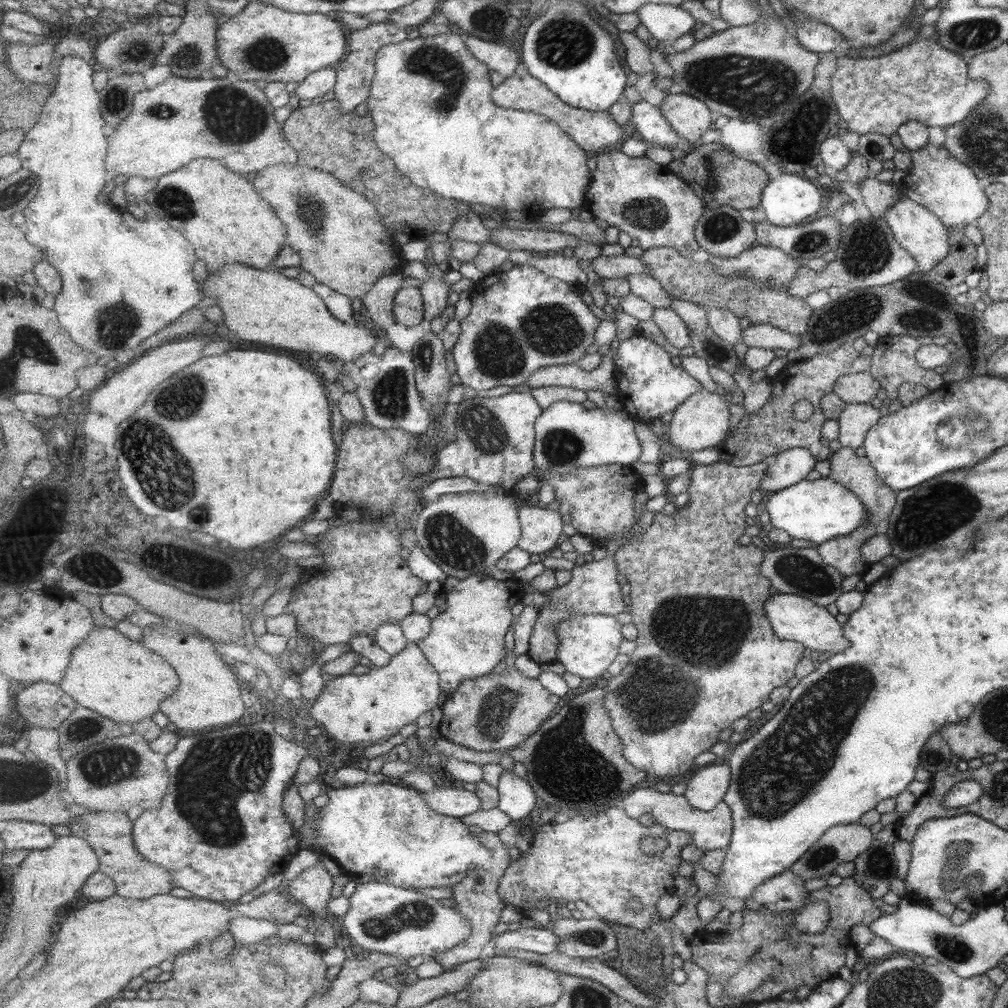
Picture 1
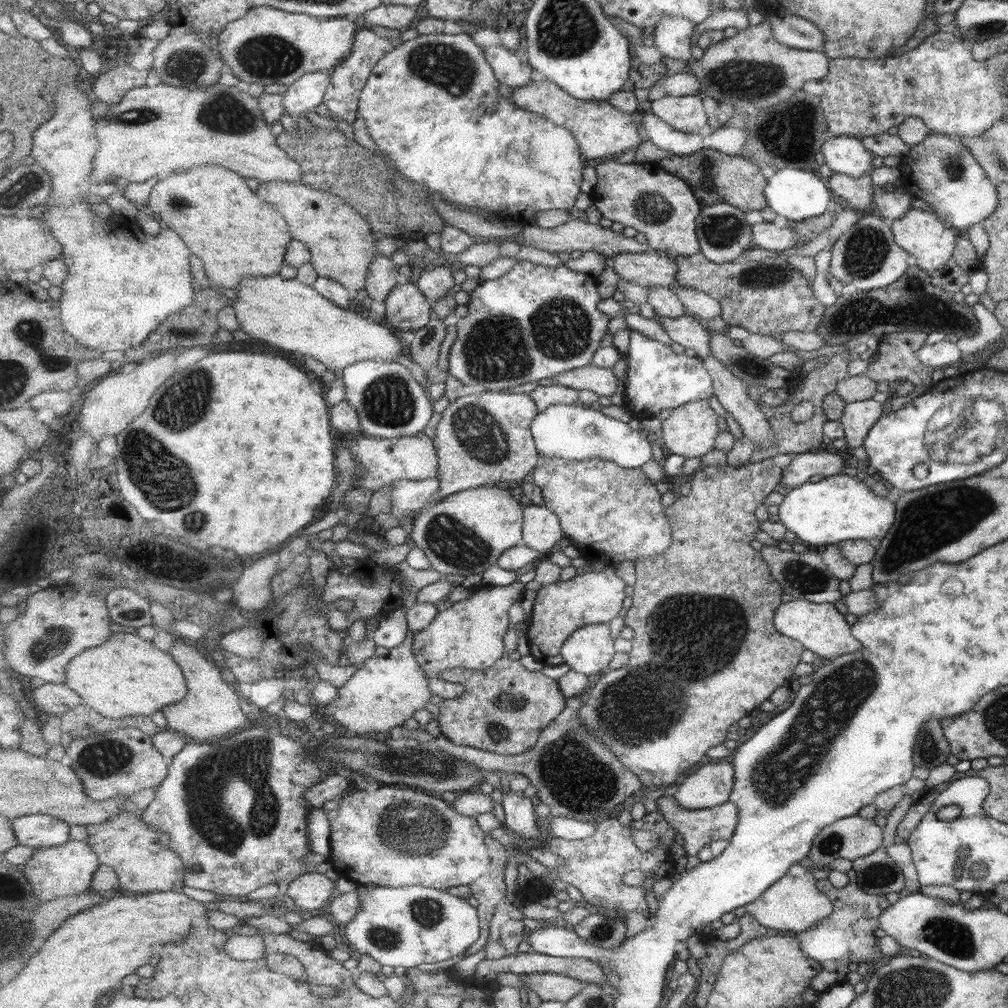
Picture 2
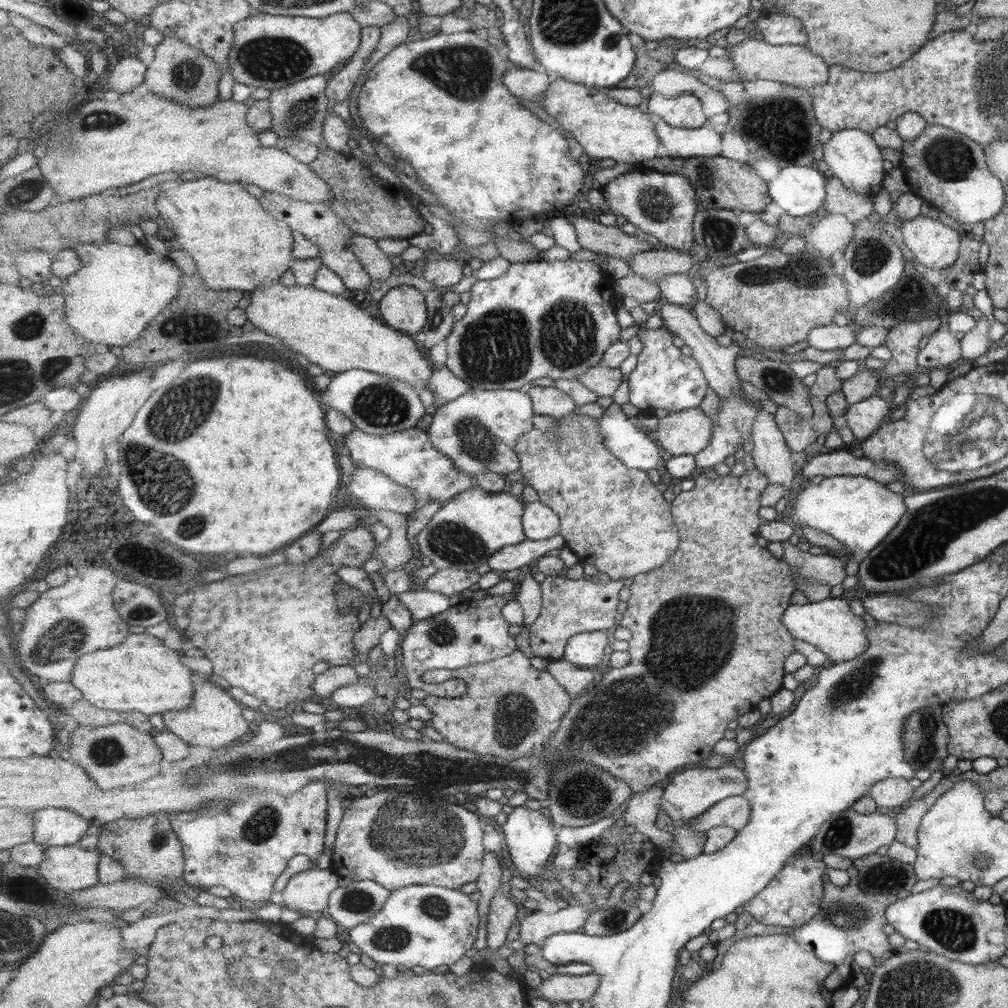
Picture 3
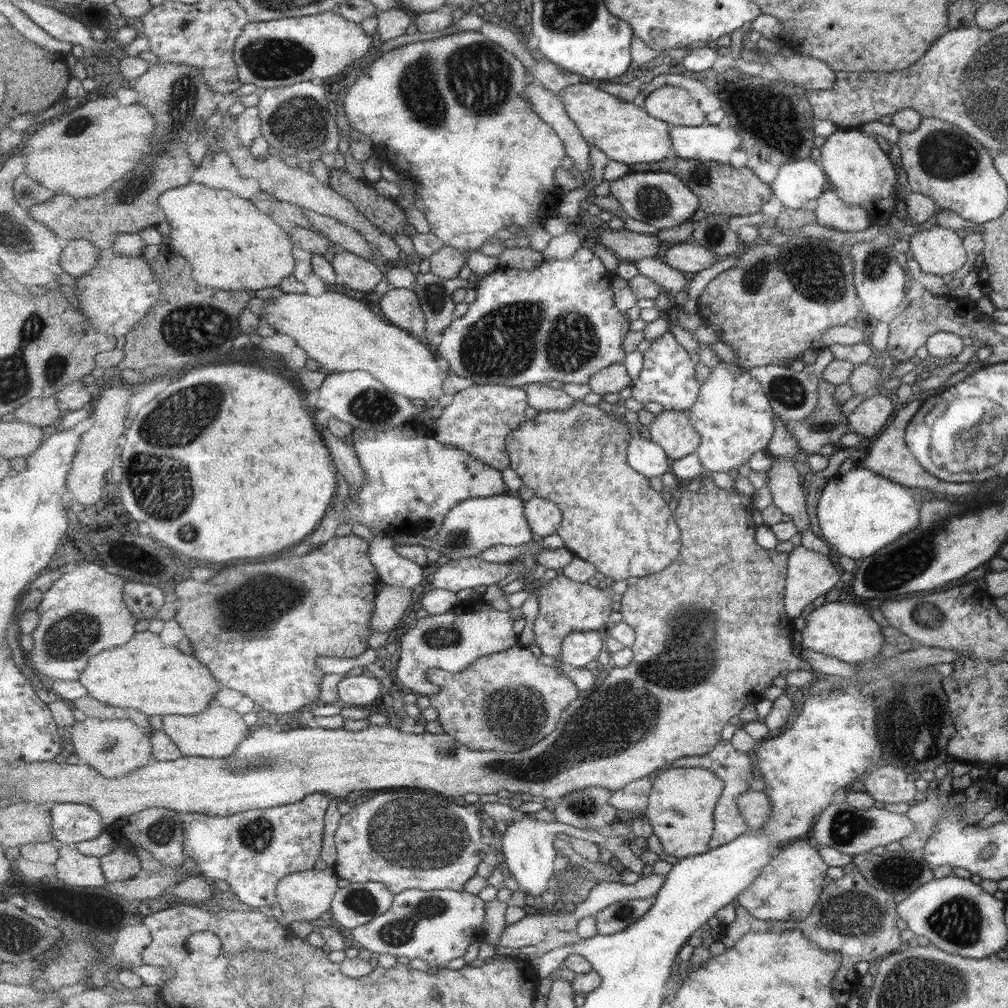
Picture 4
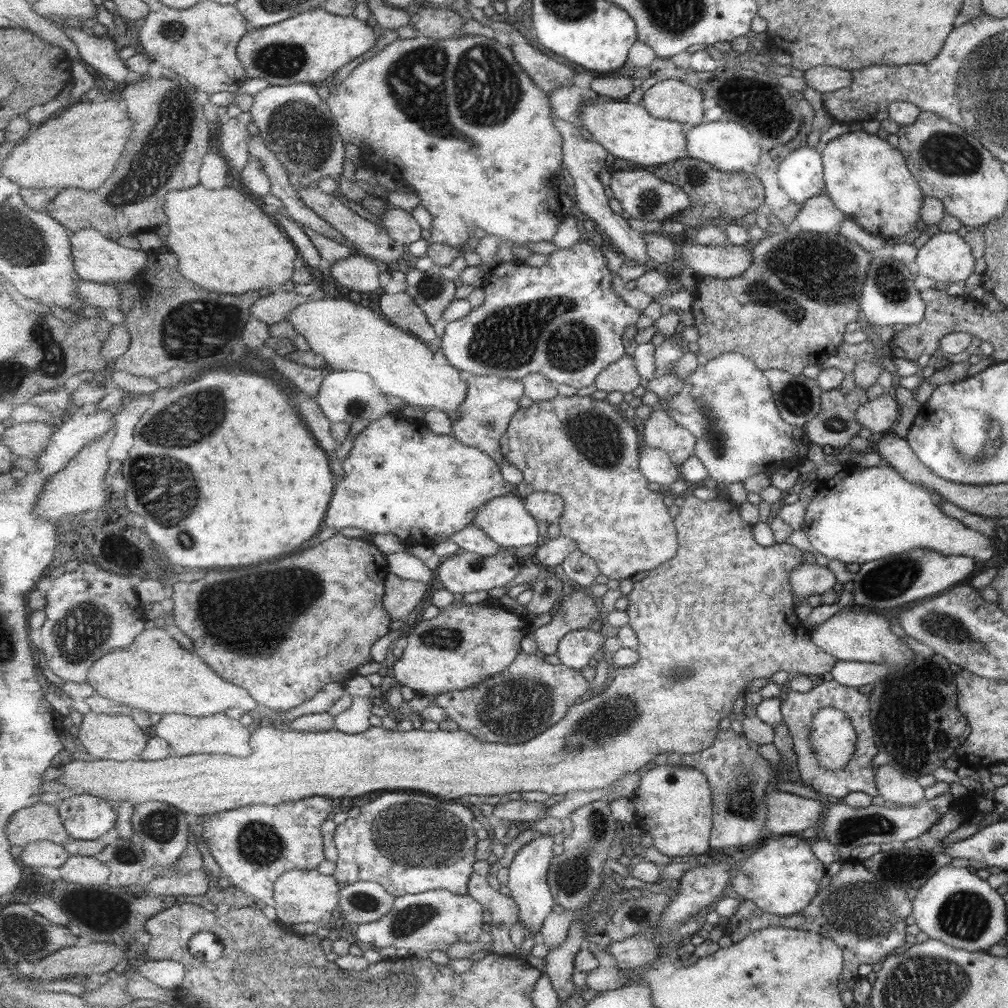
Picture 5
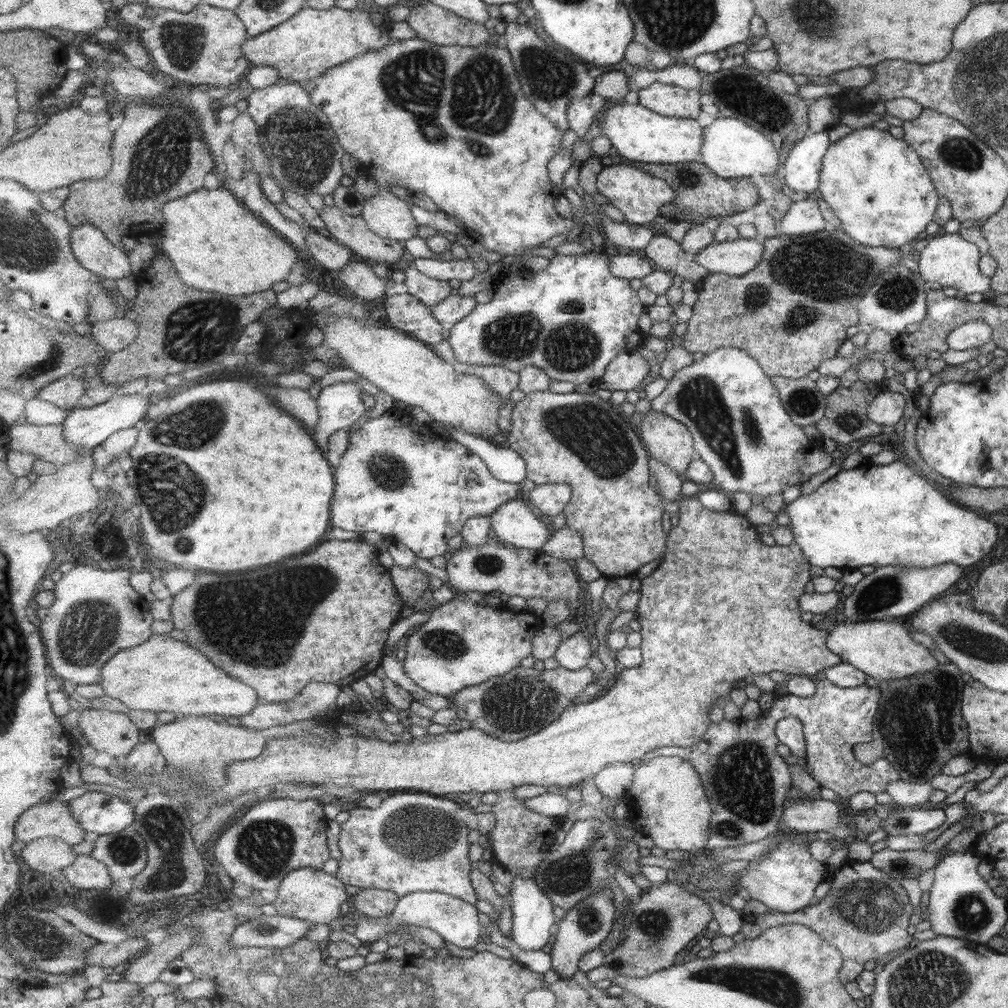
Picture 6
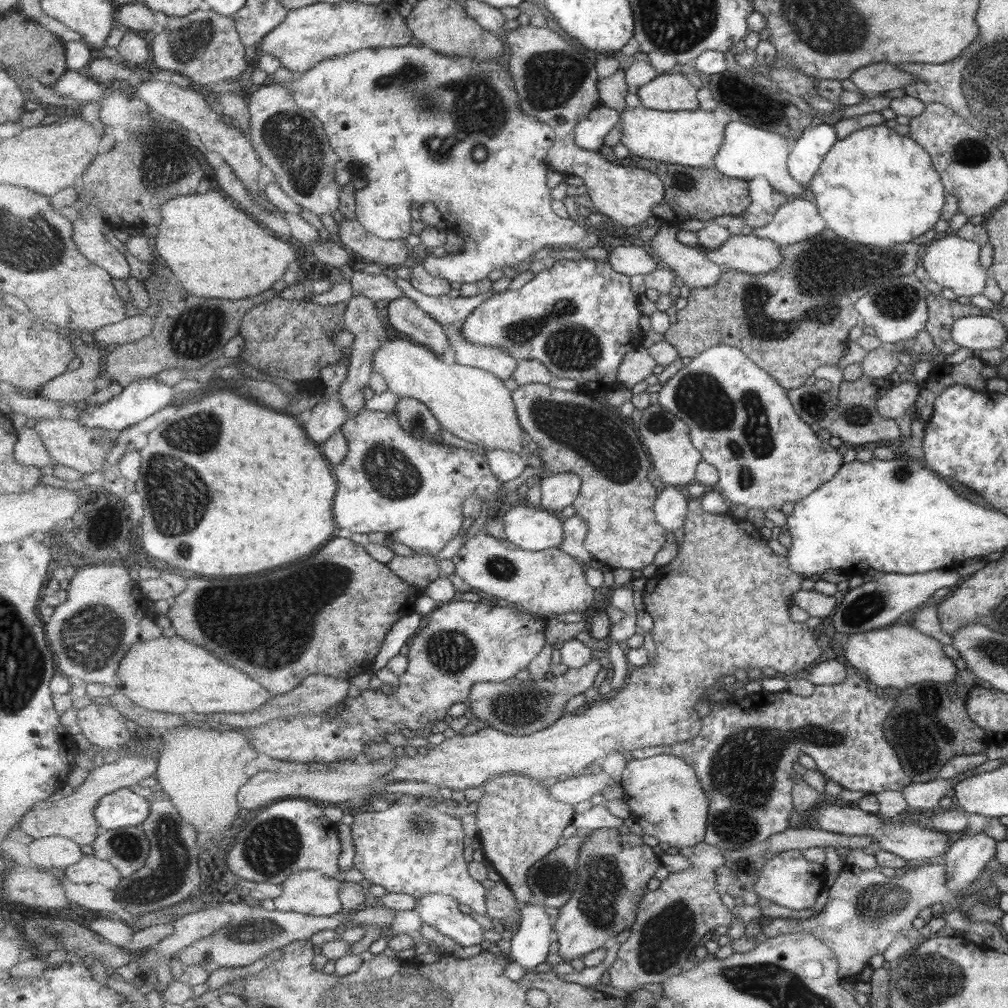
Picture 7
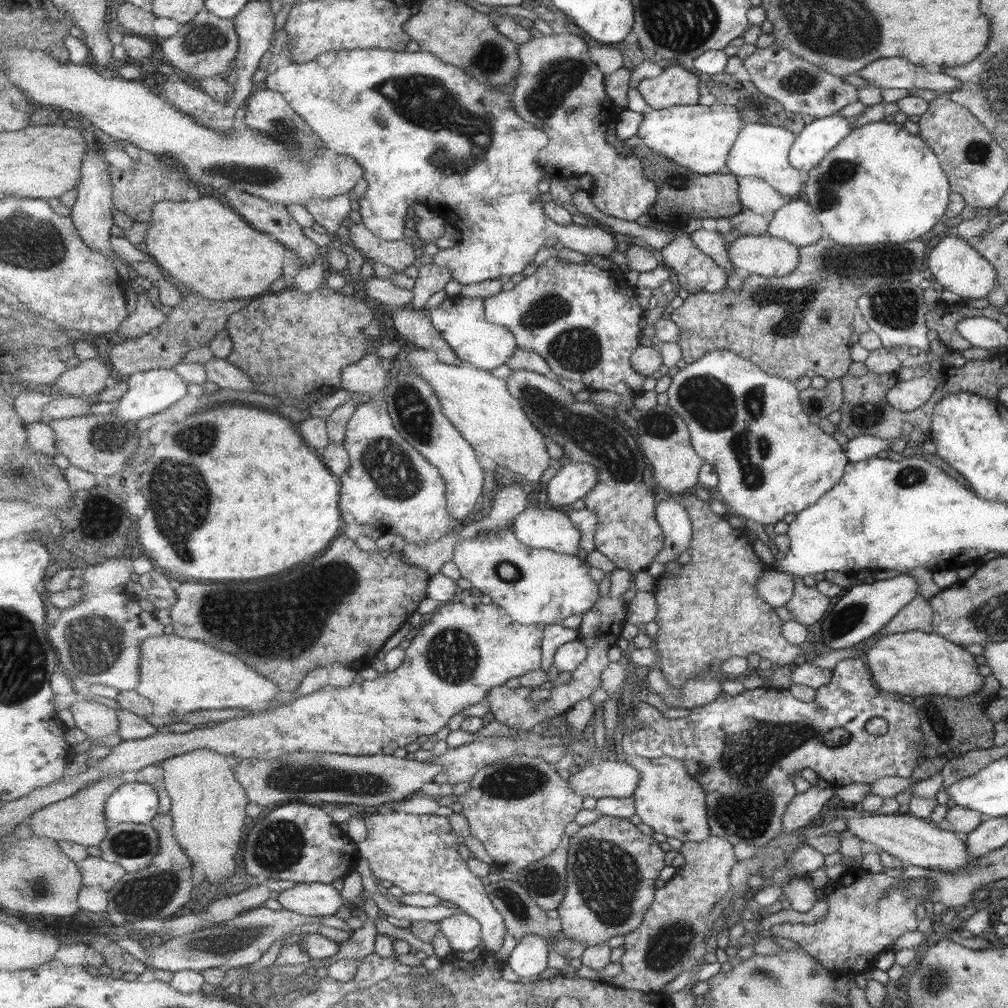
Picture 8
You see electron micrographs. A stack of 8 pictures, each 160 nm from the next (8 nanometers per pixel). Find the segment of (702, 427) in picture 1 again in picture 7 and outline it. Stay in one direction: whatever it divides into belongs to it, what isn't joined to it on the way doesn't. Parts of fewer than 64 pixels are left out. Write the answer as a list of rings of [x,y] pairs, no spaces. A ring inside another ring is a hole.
[[[657,402],[642,411],[642,417],[636,429],[647,452],[650,453],[654,471],[663,483],[684,489],[686,485],[696,482],[698,466],[704,458],[702,452],[695,448],[691,429],[683,420]]]

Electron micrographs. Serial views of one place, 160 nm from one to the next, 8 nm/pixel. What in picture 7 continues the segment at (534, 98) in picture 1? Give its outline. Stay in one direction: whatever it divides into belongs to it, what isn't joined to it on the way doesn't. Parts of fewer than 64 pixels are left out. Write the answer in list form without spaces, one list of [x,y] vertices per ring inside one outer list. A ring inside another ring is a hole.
[[[641,104],[639,107],[627,108],[621,113],[621,143],[626,146],[630,155],[639,158],[673,162],[693,168],[712,166],[725,140],[726,124],[719,124],[711,110],[700,108],[696,111],[665,112]]]

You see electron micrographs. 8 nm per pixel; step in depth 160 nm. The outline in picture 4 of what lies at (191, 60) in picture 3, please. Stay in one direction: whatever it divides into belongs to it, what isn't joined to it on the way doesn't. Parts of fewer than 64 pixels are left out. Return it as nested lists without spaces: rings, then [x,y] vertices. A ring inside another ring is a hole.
[[[158,61],[135,82],[137,104],[146,106],[156,116],[158,130],[154,132],[152,152],[131,176],[115,182],[103,194],[91,199],[73,199],[57,194],[44,204],[30,209],[31,219],[49,227],[62,241],[87,239],[101,247],[113,246],[117,236],[123,233],[137,234],[147,228],[167,222],[160,205],[161,196],[171,188],[189,184],[198,166],[193,165],[187,147],[195,141],[198,126],[209,118],[216,118],[216,90],[207,82],[203,69],[191,65]]]

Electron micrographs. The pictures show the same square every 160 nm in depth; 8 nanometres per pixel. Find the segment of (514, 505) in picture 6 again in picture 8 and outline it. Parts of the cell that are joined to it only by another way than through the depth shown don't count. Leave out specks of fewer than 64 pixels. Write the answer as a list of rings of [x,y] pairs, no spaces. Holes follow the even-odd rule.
[[[535,505],[529,506],[515,519],[513,527],[515,536],[531,549],[577,556],[584,554],[580,550],[580,530],[574,525],[570,515],[563,514],[558,507],[542,510]]]

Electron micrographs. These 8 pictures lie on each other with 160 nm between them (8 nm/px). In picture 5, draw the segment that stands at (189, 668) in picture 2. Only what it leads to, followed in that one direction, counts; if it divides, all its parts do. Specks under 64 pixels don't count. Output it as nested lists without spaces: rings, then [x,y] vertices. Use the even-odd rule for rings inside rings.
[[[167,714],[155,724],[153,734],[167,740],[173,748],[173,754],[189,755],[231,755],[246,757],[253,752],[249,740],[252,738],[254,726],[244,726],[239,719],[229,718],[225,714],[217,714],[203,718],[188,715]]]

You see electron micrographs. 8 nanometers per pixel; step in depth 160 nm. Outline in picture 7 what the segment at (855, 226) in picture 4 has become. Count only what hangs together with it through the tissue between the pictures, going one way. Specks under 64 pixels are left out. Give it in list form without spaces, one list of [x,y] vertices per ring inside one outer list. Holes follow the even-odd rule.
[[[807,200],[782,201],[774,220],[763,228],[751,230],[751,235],[767,238],[779,247],[815,236],[825,228],[816,206]]]

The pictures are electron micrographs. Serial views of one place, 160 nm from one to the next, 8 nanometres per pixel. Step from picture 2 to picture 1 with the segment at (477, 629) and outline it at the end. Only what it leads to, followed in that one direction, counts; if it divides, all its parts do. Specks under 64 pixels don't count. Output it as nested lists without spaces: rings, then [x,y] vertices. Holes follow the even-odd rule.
[[[483,573],[463,580],[454,576],[447,577],[443,582],[442,591],[446,593],[447,608],[432,620],[431,634],[417,644],[439,672],[441,688],[443,692],[447,692],[448,696],[460,690],[461,682],[467,679],[479,679],[491,674],[493,668],[507,658],[505,636],[507,636],[509,626],[513,624],[513,618],[515,618],[512,608],[517,602],[524,600],[527,594],[519,580],[502,581],[491,576],[483,576]]]

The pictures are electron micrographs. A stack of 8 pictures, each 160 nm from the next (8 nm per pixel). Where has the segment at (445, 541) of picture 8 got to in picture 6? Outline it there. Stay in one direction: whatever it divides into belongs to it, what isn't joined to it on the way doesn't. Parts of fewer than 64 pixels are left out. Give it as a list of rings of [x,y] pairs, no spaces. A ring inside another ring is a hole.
[[[397,564],[390,568],[392,579],[398,589],[399,596],[406,606],[414,606],[416,602],[427,592],[429,585],[429,574],[413,568],[403,568]]]

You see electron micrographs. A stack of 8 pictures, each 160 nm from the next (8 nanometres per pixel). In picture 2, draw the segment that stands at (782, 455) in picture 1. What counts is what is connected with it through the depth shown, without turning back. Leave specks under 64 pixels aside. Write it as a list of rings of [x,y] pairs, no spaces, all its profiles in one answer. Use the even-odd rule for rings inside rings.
[[[828,450],[826,452],[804,452],[794,454],[785,468],[780,479],[783,486],[797,487],[807,482],[811,476],[823,477],[840,474],[843,465],[849,463],[840,453]]]

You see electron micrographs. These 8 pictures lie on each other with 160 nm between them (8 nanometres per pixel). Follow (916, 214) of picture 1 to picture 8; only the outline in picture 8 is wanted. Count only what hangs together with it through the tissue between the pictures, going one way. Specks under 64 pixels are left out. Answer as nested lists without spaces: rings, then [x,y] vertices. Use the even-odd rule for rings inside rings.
[[[943,236],[943,240],[929,252],[927,268],[935,277],[939,286],[949,290],[949,292],[953,292],[953,294],[957,294],[960,300],[985,298],[985,295],[997,286],[997,274],[995,274],[994,266],[983,260],[977,250],[963,239]]]

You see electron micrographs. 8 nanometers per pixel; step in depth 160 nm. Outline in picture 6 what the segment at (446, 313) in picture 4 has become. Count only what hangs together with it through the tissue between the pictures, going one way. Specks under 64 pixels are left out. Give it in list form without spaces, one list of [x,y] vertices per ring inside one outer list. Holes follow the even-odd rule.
[[[403,268],[408,292],[433,310],[451,295],[451,286],[445,281],[436,280],[421,274],[417,268]]]

